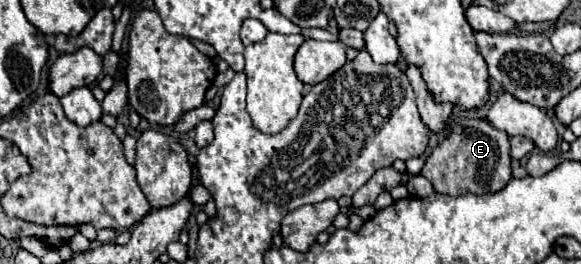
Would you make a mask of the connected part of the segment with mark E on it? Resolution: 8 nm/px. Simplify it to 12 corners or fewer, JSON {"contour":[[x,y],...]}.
{"contour":[[455,118],[421,176],[447,196],[493,194],[511,176],[509,134]]}

